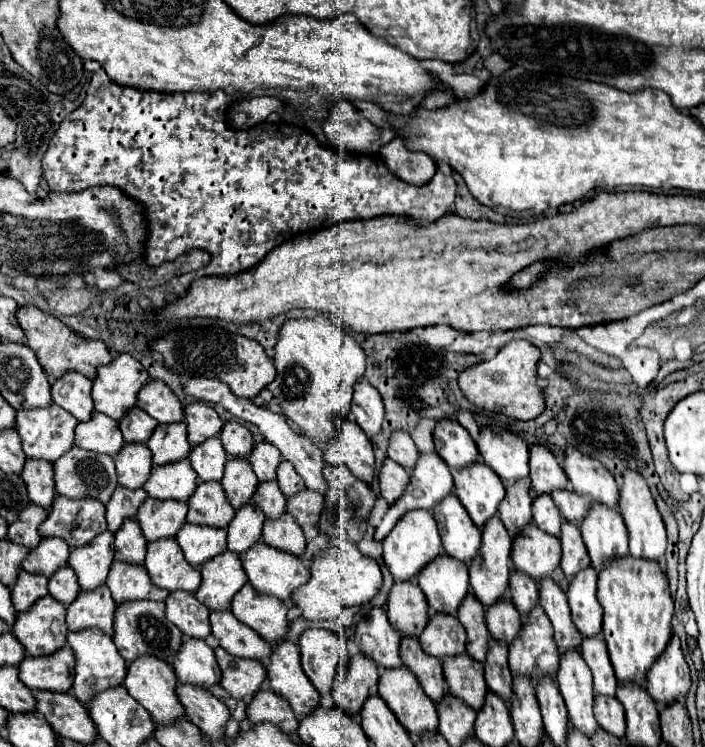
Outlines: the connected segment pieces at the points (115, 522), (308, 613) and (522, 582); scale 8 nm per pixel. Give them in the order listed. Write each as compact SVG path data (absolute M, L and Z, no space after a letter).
M118 486L112 494L112 498L106 504L106 522L108 522L108 530L116 532L122 526L124 518L134 518L138 512L138 506L148 498L144 488L138 490L130 490L130 488L122 488Z
M340 542L338 546L332 546L324 554L324 560L320 562L322 566L328 568L318 568L318 554L316 554L310 562L310 580L292 592L292 602L302 612L304 620L336 618L340 614L340 608L344 606L368 604L382 586L382 572L376 560L364 556L352 542Z
M510 570L510 596L518 612L526 616L538 604L538 582L524 572Z

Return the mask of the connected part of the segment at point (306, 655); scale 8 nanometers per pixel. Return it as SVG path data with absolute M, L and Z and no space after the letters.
M308 628L302 632L298 644L306 676L320 694L330 692L342 664L348 660L342 636L322 628Z

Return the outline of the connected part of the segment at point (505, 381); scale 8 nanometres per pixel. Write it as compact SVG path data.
M510 340L504 348L500 348L496 358L492 358L488 362L480 362L472 368L466 368L460 374L458 384L464 392L464 396L478 408L502 410L510 418L532 420L532 418L540 416L546 408L544 392L536 382L538 380L538 372L536 372L538 362L540 362L540 350L532 342Z

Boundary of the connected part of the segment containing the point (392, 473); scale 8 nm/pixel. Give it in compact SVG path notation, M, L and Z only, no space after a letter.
M386 458L382 462L382 468L380 468L380 474L378 474L378 480L380 480L380 496L388 502L388 504L394 504L402 492L406 490L406 484L408 484L408 470L402 468L398 462Z

